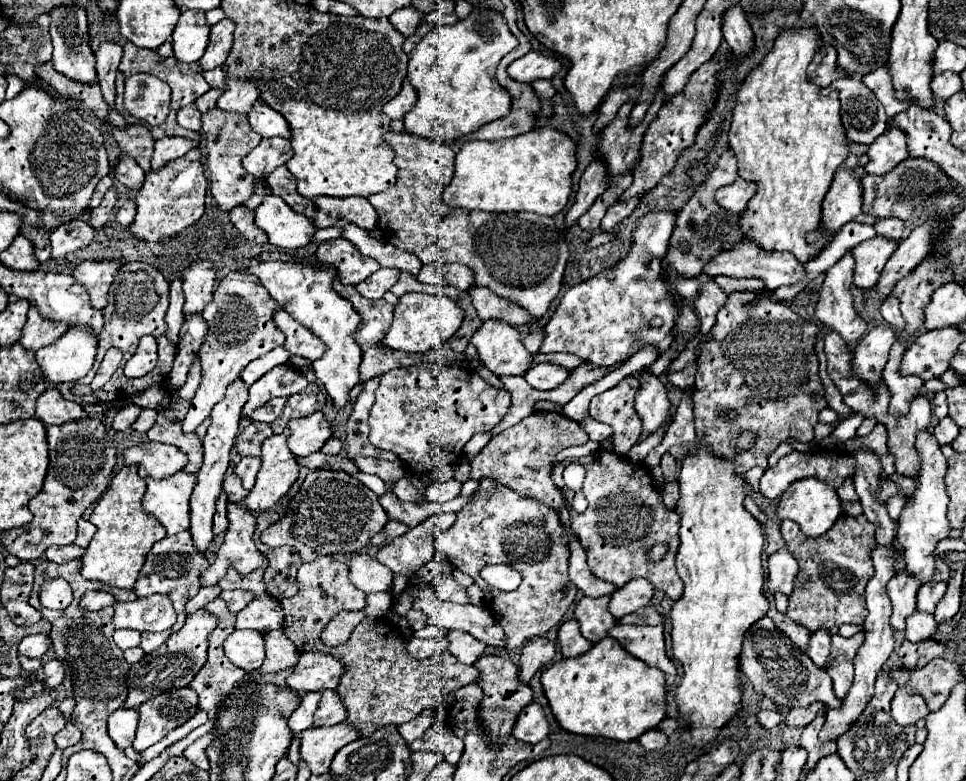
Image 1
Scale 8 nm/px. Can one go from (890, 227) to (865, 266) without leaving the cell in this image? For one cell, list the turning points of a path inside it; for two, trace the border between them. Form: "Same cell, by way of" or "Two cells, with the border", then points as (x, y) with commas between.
Two cells, with the border (877, 235), (885, 236), (886, 238), (895, 240), (899, 243)

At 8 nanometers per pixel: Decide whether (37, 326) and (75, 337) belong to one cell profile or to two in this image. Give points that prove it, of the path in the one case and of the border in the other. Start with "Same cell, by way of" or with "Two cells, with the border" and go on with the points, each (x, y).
Two cells, with the border (35, 353), (40, 348), (58, 340), (66, 330), (69, 330), (69, 327)

